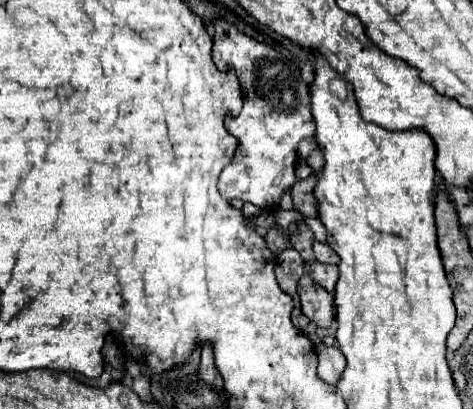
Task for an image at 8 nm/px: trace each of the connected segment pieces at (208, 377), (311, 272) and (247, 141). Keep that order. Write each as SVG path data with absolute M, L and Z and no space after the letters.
M204 342L204 346L202 346L202 358L200 358L198 374L202 376L204 382L208 382L208 384L212 384L216 388L222 388L222 378L220 378L220 372L216 370L214 352L212 352L212 344L210 342Z
M304 262L304 268L308 272L308 276L312 280L316 280L322 288L326 288L328 292L334 290L334 284L338 280L338 268L336 266L326 266L326 264L320 264L320 262Z
M224 18L214 20L214 26L216 26L216 34L214 34L212 56L216 60L216 66L232 66L240 80L240 86L244 90L244 106L242 106L240 114L228 116L224 120L226 128L238 138L238 148L236 148L232 162L220 174L218 190L220 190L222 198L226 198L226 200L240 198L244 202L252 202L258 208L276 208L282 192L292 188L292 184L296 182L294 168L296 168L296 158L298 158L296 156L298 142L304 138L312 138L314 130L316 130L312 114L310 114L308 86L302 80L298 66L292 60L284 58L280 52L276 52L266 42L258 42L258 40L238 32L236 26L228 24L228 20L224 20Z

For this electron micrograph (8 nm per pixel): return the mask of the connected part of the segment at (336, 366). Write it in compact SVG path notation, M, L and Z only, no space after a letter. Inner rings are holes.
M320 344L316 348L318 352L318 376L330 384L330 386L336 386L338 380L340 380L340 374L344 370L344 356L340 354L340 350L336 346L324 346Z

